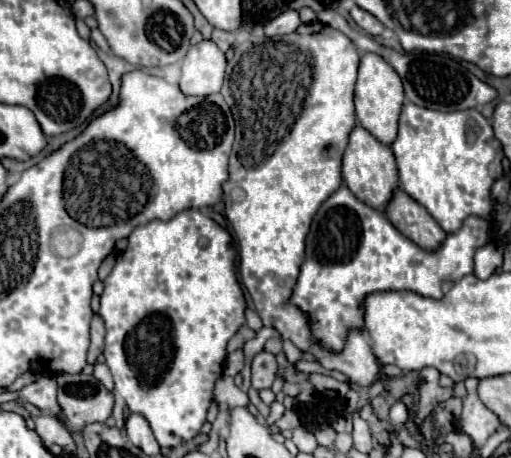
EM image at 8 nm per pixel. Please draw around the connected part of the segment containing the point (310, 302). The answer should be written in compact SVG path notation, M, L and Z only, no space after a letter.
M341 185L313 217L307 235L305 263L291 303L309 313L313 337L321 339L329 349L339 351L351 327L363 329L363 313L359 307L367 293L409 289L425 297L441 299L443 287L473 273L475 251L491 241L491 219L469 215L459 231L447 233L437 249L427 251L399 233L381 211L361 203L347 185Z

